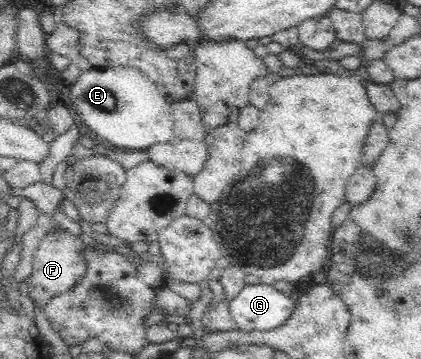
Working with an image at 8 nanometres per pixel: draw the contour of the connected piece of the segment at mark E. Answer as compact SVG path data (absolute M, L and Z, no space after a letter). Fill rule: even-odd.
M122 66L88 69L74 84L67 84L65 100L74 115L113 149L142 151L173 137L174 121L167 100L138 69Z

